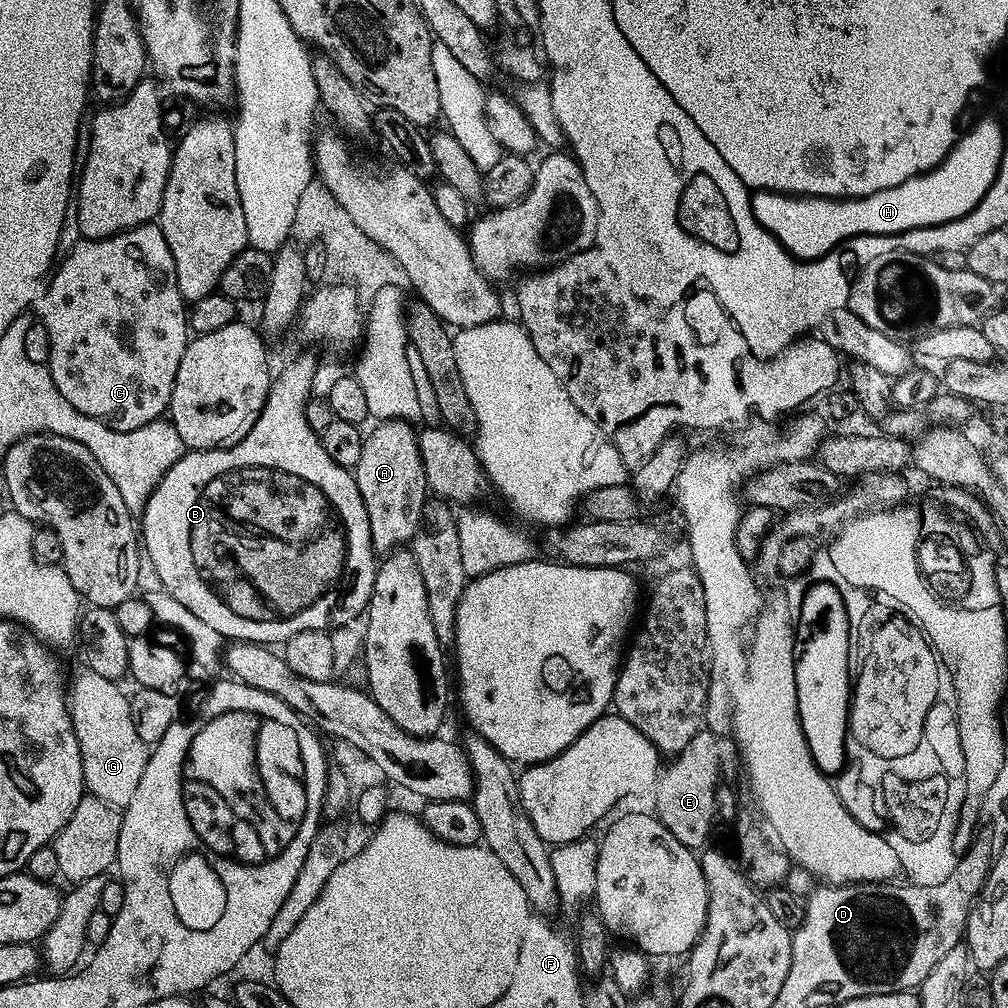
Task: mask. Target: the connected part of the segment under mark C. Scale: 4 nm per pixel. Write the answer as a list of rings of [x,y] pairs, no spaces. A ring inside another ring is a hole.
[[[149,222],[138,228],[129,228],[127,232],[118,232],[115,236],[107,236],[105,240],[80,238],[77,241],[77,244],[69,250],[68,257],[64,261],[61,259],[55,265],[54,271],[47,281],[48,289],[46,289],[46,284],[38,300],[38,305],[40,304],[39,319],[46,326],[50,338],[50,358],[46,367],[54,378],[54,386],[58,386],[62,398],[66,398],[66,402],[70,402],[70,406],[74,406],[74,410],[78,410],[90,418],[96,418],[103,424],[110,425],[114,430],[129,432],[135,428],[146,426],[151,420],[161,419],[168,412],[168,403],[172,401],[172,391],[174,390],[174,378],[178,374],[178,362],[182,362],[182,354],[190,339],[189,313],[186,311],[186,302],[178,290],[174,258],[166,246],[166,238],[162,234],[159,223]]]

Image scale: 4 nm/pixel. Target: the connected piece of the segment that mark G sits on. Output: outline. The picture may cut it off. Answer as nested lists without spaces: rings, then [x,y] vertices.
[[[84,670],[70,684],[70,719],[80,747],[85,789],[117,810],[127,808],[130,798],[134,798],[150,755],[142,738],[138,738],[129,697],[124,697],[120,687],[117,681],[102,678],[102,674],[90,670]]]

